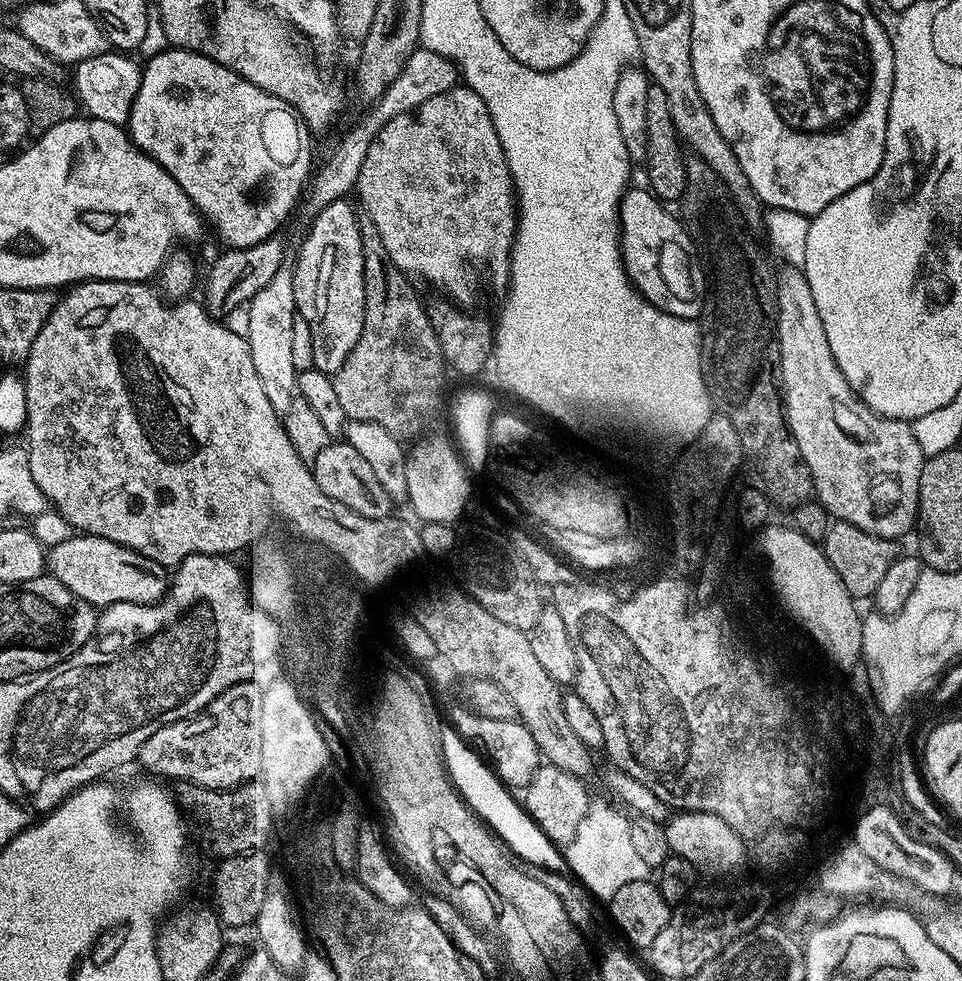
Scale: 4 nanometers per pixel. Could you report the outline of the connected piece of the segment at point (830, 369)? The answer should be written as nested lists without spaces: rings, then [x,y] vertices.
[[[797,267],[784,268],[775,273],[776,278],[776,301],[778,302],[778,314],[776,315],[776,345],[780,351],[778,365],[778,380],[782,385],[782,399],[784,401],[784,418],[788,421],[788,428],[792,436],[798,442],[798,450],[806,462],[806,466],[812,475],[815,495],[819,503],[824,504],[829,517],[836,520],[845,520],[848,524],[854,524],[875,536],[882,536],[887,540],[896,540],[904,536],[908,531],[915,529],[918,524],[920,510],[920,483],[922,482],[922,466],[926,455],[918,439],[915,438],[913,425],[907,420],[891,420],[888,416],[877,416],[872,407],[863,400],[858,393],[846,382],[842,370],[838,370],[838,362],[834,362],[834,354],[830,354],[830,342],[826,342],[826,330],[822,330],[822,318],[818,318],[818,306],[814,306],[814,294],[810,290],[810,282],[804,277],[803,271]]]

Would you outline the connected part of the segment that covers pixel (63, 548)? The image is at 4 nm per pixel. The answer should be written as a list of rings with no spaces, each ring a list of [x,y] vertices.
[[[72,534],[68,540],[49,547],[46,554],[49,574],[88,604],[154,604],[166,595],[166,576],[160,573],[163,571],[145,566],[136,553],[101,536]]]

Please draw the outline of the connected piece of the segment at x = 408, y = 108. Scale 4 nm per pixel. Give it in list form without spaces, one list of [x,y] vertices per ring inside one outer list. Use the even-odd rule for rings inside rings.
[[[417,48],[412,52],[410,58],[403,67],[402,72],[391,83],[386,94],[377,104],[373,105],[339,142],[328,166],[319,170],[313,175],[310,191],[311,211],[317,212],[331,202],[345,199],[356,186],[358,174],[361,172],[362,162],[365,161],[369,148],[376,140],[378,133],[386,126],[387,122],[398,117],[399,114],[415,111],[422,102],[437,97],[438,94],[446,93],[455,87],[458,82],[458,70],[452,61],[444,56],[434,54],[433,51],[426,51]],[[349,192],[349,194],[348,194]]]

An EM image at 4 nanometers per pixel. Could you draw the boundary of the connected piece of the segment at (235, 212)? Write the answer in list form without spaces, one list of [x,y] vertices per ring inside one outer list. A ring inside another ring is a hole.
[[[175,46],[169,47],[157,56],[147,57],[140,74],[138,94],[134,98],[132,109],[128,115],[126,131],[132,139],[132,143],[140,152],[156,160],[158,166],[162,166],[168,171],[170,178],[174,178],[174,182],[178,182],[178,186],[188,195],[188,199],[192,201],[196,211],[207,223],[209,220],[216,227],[217,234],[228,243],[225,245],[232,250],[250,248],[255,244],[261,244],[264,240],[273,239],[279,233],[276,231],[283,226],[284,219],[291,214],[292,207],[295,206],[296,199],[300,196],[300,191],[303,188],[303,192],[305,191],[306,181],[314,168],[314,165],[312,166],[312,144],[308,141],[310,133],[298,119],[296,113],[287,107],[283,100],[276,96],[269,96],[268,93],[261,91],[249,80],[242,78],[229,68],[217,64],[215,60],[209,59],[208,56]]]

